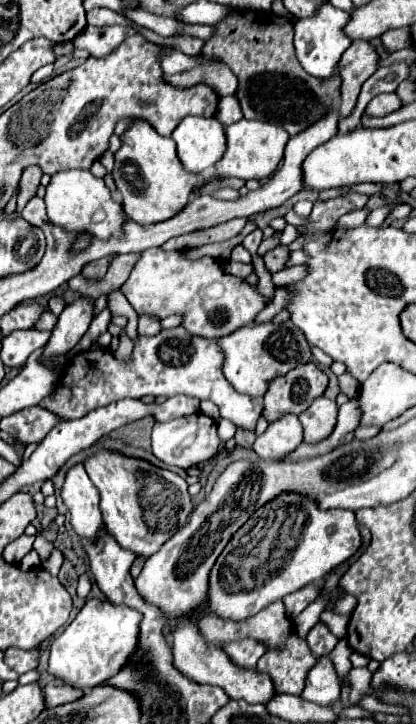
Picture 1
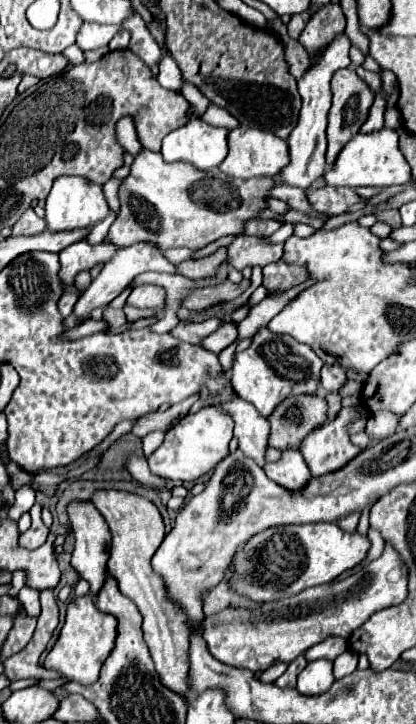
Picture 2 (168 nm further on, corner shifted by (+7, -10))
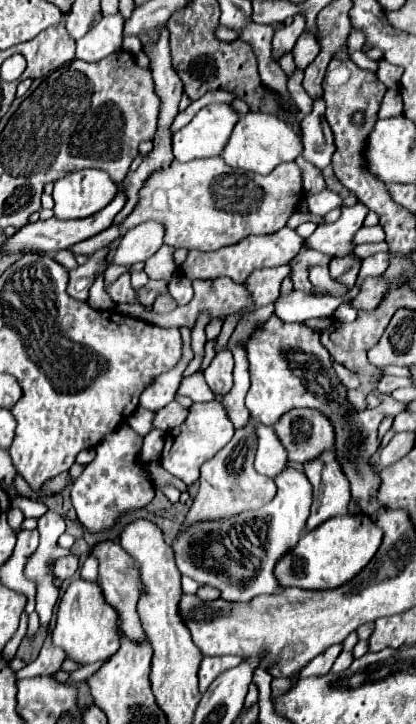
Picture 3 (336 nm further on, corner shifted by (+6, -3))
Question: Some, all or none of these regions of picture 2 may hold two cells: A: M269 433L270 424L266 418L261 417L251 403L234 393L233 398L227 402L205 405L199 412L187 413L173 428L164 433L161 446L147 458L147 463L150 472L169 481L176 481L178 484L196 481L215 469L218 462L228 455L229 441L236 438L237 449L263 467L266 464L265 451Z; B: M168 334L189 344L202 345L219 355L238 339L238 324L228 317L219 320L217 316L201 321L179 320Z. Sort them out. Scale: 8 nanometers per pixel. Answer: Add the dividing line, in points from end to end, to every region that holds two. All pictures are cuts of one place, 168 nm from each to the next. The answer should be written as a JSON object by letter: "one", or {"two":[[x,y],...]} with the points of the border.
{"A":{"two":[[211,406],[221,409],[232,419],[232,437]]},"B":{"two":[[219,320],[214,330],[200,341],[201,344]]}}

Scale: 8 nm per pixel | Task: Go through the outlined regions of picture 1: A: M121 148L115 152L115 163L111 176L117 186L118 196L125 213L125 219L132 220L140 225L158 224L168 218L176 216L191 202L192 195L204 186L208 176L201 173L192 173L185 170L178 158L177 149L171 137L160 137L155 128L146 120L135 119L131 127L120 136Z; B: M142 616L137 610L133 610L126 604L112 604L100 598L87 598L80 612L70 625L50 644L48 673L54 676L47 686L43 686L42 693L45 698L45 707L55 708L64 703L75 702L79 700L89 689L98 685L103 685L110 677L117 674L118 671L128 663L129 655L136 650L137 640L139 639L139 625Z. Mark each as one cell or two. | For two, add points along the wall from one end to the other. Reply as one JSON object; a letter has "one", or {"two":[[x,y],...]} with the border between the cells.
{"A":"one","B":{"two":[[55,678],[63,679],[85,691]]}}

